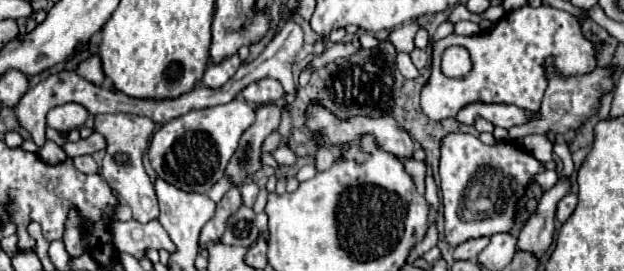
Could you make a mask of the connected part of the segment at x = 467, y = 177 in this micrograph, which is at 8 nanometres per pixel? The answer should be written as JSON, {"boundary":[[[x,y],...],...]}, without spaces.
{"boundary":[[[451,133],[443,139],[441,147],[441,191],[443,191],[443,207],[445,207],[445,237],[451,247],[465,243],[467,239],[475,237],[491,237],[495,233],[505,233],[513,225],[513,215],[517,207],[517,197],[523,195],[525,185],[531,177],[543,171],[543,163],[537,161],[531,153],[523,151],[515,143],[497,143],[493,147],[481,143],[477,137],[469,133]]]}

